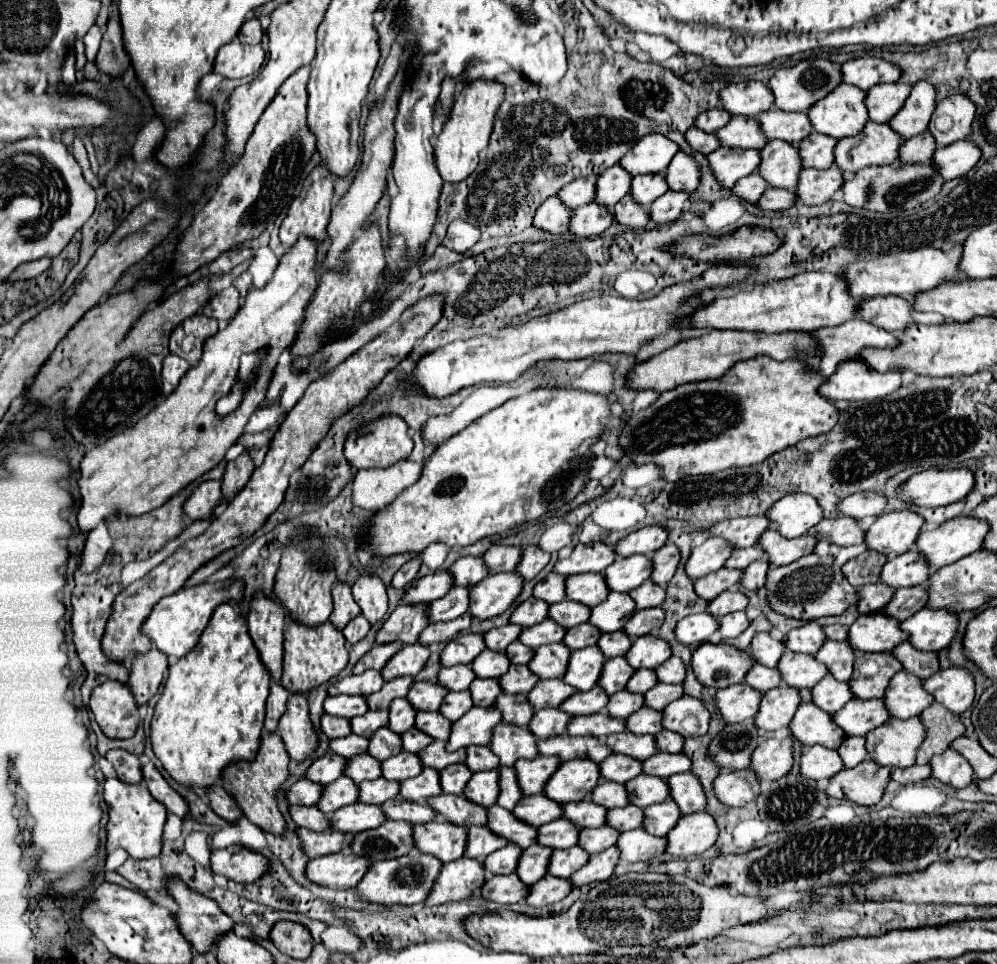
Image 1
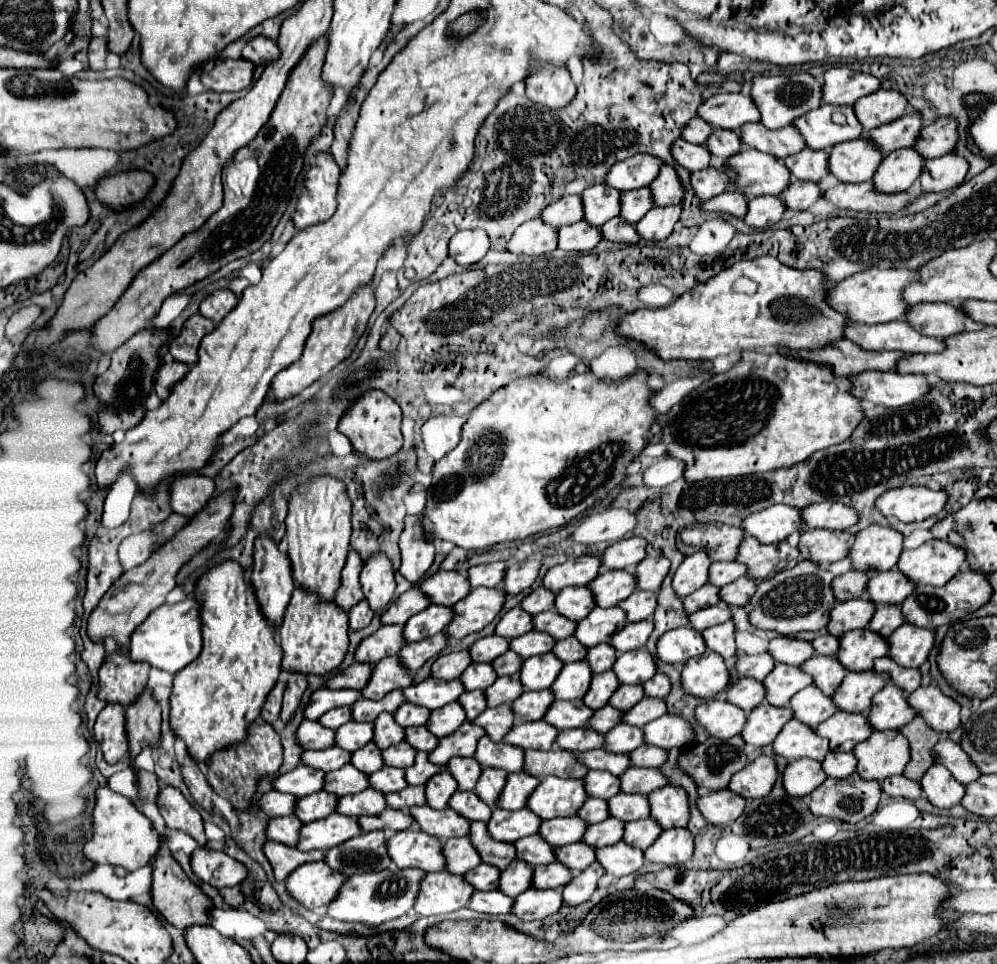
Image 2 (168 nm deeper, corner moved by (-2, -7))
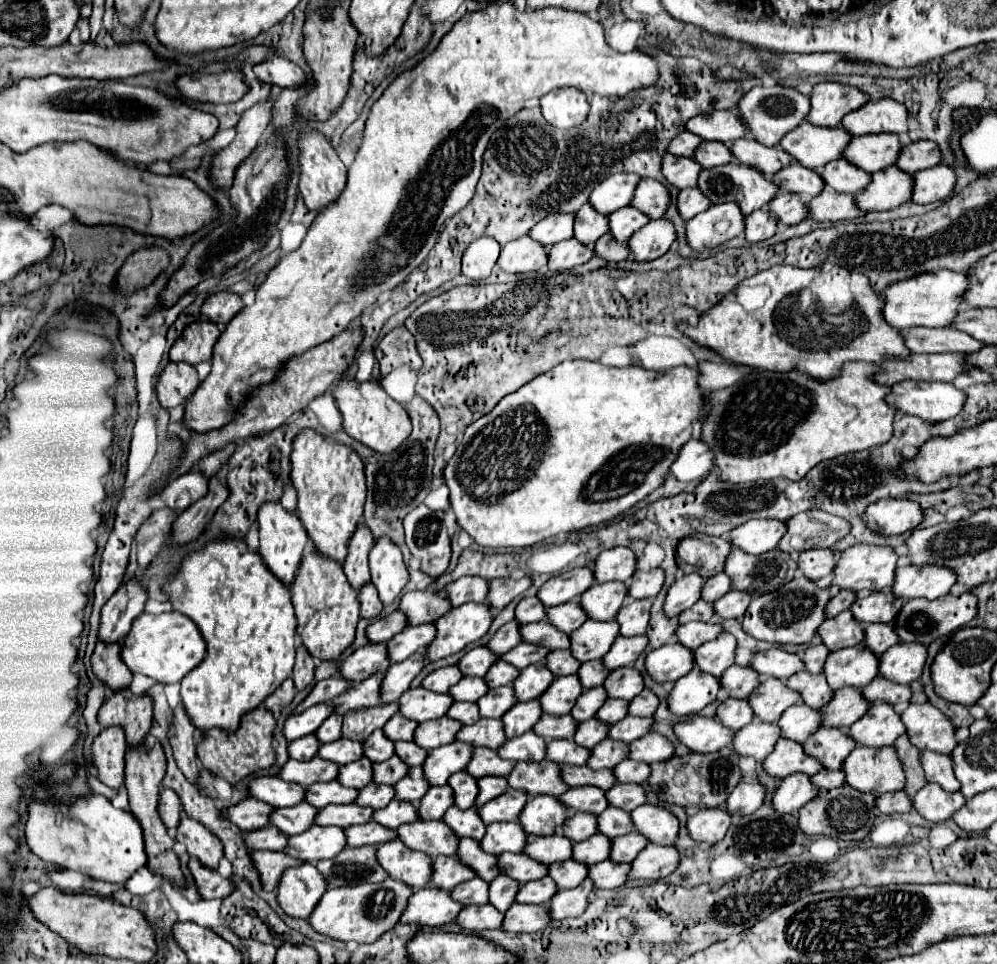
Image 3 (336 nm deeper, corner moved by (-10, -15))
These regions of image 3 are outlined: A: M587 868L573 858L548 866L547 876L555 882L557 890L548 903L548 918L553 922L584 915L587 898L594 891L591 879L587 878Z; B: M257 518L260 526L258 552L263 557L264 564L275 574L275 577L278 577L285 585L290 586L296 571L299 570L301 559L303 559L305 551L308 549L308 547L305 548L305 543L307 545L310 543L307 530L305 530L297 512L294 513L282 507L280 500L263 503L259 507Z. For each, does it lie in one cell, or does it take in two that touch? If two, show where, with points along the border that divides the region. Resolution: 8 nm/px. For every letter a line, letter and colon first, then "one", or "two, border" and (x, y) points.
A: two, border (586, 878), (572, 888), (557, 890)
B: one

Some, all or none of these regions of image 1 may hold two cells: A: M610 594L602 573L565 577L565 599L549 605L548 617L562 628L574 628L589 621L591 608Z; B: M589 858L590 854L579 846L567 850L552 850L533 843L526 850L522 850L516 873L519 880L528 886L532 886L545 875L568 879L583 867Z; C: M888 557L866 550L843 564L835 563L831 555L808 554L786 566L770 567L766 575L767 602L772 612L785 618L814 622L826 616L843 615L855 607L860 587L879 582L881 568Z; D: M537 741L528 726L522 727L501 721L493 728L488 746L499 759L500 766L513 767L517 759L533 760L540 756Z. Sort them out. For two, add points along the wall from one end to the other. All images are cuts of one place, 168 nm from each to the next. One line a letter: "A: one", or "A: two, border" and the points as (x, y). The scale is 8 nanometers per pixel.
A: two, border (565, 599), (578, 601), (590, 608)
B: two, border (553, 850), (548, 857), (546, 865), (547, 874)
C: two, border (842, 567), (842, 575), (857, 589)
D: one

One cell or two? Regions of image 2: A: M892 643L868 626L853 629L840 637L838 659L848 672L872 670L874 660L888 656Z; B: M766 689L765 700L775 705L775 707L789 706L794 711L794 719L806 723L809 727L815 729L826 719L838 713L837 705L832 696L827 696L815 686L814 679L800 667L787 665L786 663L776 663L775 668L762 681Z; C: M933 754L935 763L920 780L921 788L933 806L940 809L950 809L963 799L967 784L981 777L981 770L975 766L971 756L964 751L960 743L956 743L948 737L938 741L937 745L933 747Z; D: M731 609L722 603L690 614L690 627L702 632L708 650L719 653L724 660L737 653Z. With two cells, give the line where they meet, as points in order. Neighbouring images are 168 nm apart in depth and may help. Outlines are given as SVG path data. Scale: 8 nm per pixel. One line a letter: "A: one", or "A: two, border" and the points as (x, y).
A: one
B: two, border (814, 684), (799, 690), (787, 703), (788, 705)
C: two, border (935, 763), (939, 762), (942, 764), (960, 782), (966, 785)
D: two, border (730, 620), (709, 626), (702, 632)

